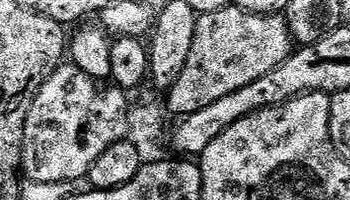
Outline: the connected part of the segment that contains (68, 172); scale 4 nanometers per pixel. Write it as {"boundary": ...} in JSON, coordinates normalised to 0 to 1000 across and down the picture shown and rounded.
{"boundary":[[[174,325],[123,410],[83,545],[66,650],[66,830],[60,855],[80,900],[106,915],[209,905],[234,875],[249,875],[266,805],[277,805],[277,785],[289,785],[289,765],[300,765],[300,745],[311,745],[311,725],[366,690],[366,460],[343,455],[326,425],[309,430],[306,460],[294,460],[283,435],[291,430],[274,400],[231,365],[231,345],[220,345],[211,325]]]}

